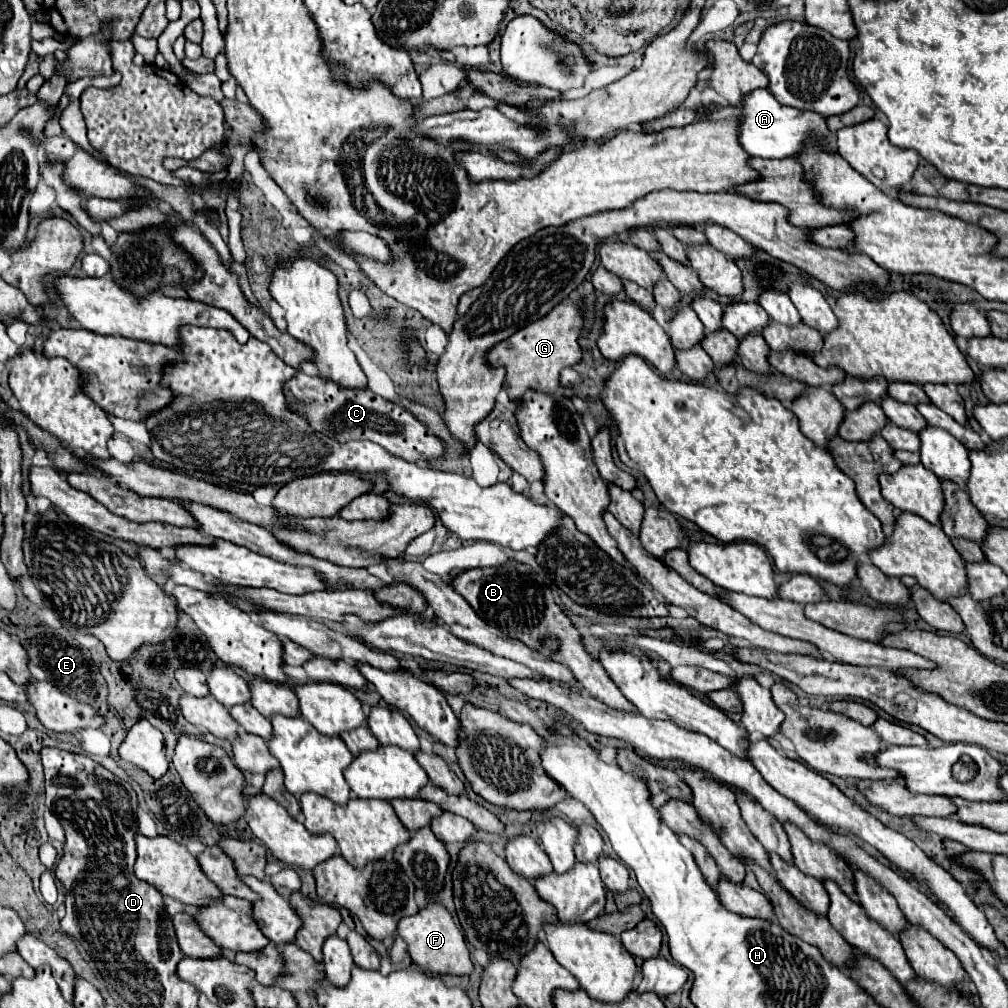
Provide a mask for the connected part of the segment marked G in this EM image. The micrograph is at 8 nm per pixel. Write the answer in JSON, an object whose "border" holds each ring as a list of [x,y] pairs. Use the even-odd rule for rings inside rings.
{"border":[[[566,299],[564,303],[556,305],[546,317],[540,321],[534,321],[514,333],[512,337],[496,343],[492,349],[486,353],[486,363],[490,367],[504,367],[506,369],[506,393],[512,403],[522,401],[522,395],[532,389],[540,391],[546,395],[552,395],[560,387],[560,371],[564,367],[570,367],[580,361],[580,345],[578,345],[578,335],[582,329],[582,313],[578,303]]]}

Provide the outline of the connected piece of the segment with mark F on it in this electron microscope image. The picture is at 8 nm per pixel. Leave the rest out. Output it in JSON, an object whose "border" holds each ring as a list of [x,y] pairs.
{"border":[[[426,903],[426,907],[422,907],[416,915],[404,917],[398,923],[398,935],[406,941],[408,955],[412,957],[412,961],[428,973],[468,975],[474,969],[470,955],[468,955],[466,941],[464,941],[460,929],[456,927],[452,915],[446,911],[446,907],[442,903]]]}

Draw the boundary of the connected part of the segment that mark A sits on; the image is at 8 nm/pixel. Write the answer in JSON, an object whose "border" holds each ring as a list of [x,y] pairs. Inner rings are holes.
{"border":[[[756,89],[748,97],[744,97],[744,107],[740,107],[742,127],[740,127],[740,145],[752,157],[762,159],[786,159],[802,153],[802,147],[808,141],[818,141],[822,149],[828,153],[838,153],[836,135],[828,129],[826,117],[820,117],[814,111],[800,111],[794,107],[784,107],[770,95],[766,89]]]}

